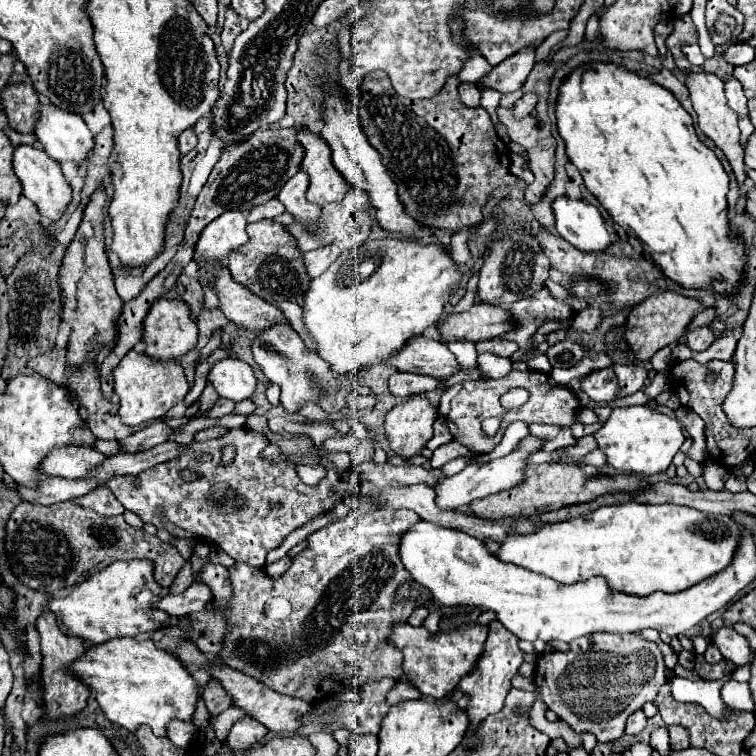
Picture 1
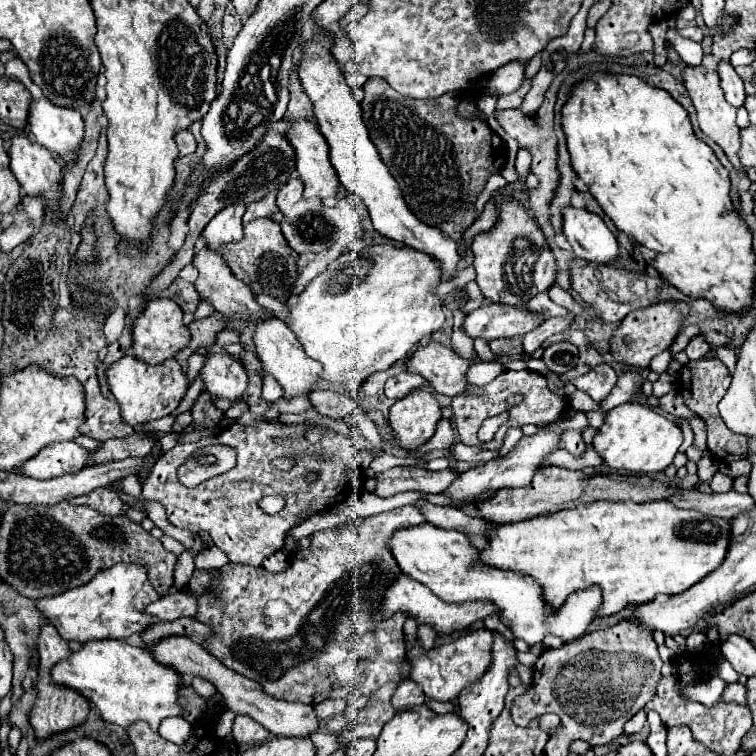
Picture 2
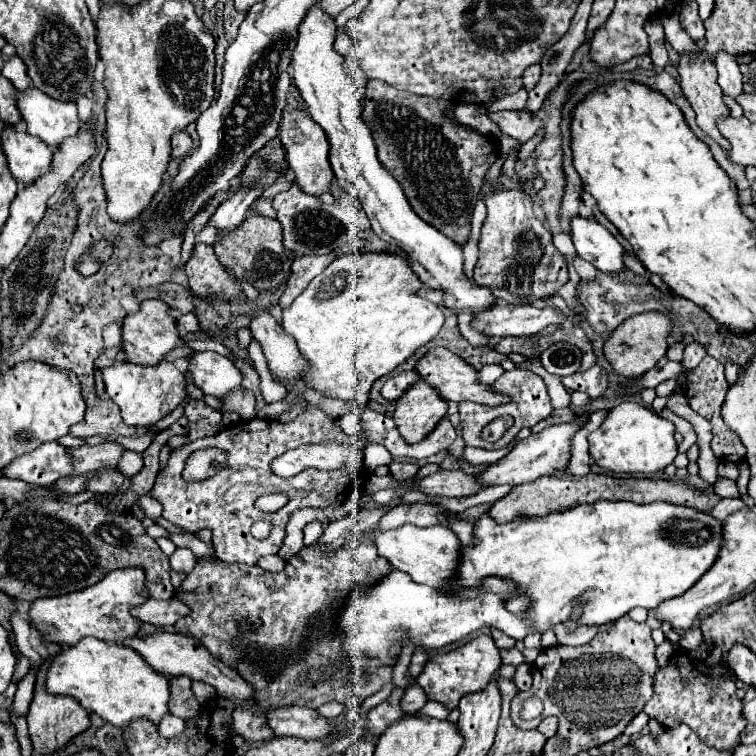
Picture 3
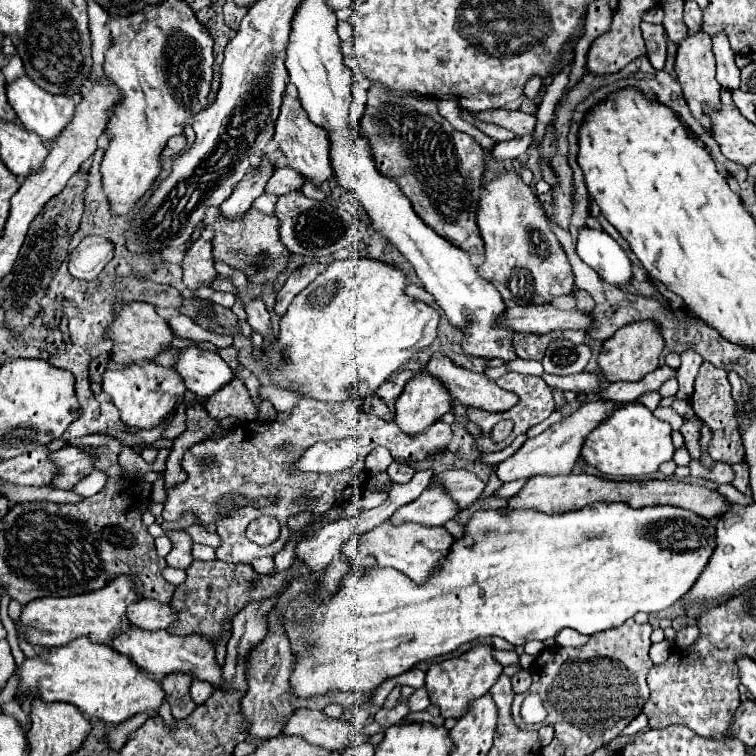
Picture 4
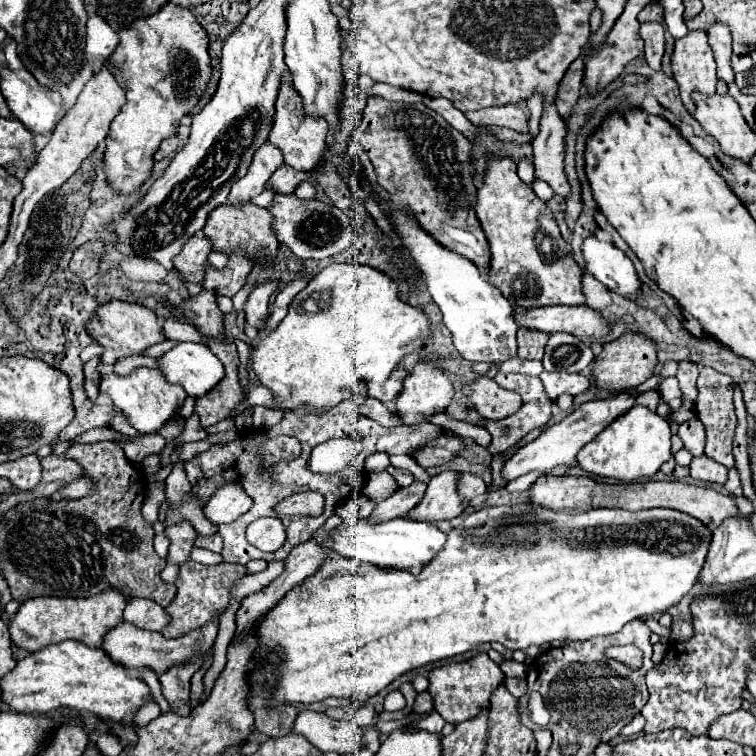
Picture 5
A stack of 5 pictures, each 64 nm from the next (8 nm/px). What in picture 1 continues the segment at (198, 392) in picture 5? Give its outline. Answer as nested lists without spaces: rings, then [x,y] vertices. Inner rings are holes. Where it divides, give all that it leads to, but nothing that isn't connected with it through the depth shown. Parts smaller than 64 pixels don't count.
[[[226,358],[226,360],[216,362],[210,368],[208,378],[220,396],[230,398],[234,402],[252,398],[258,384],[252,366],[238,358]]]

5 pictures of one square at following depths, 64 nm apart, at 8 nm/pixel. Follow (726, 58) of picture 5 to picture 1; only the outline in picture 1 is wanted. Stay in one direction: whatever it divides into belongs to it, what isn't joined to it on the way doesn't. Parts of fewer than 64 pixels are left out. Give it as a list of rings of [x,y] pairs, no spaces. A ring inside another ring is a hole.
[[[732,76],[732,78],[726,78],[724,80],[724,88],[726,88],[726,98],[728,98],[728,106],[742,118],[742,116],[748,116],[748,98],[744,96],[744,90],[742,90],[742,84]]]

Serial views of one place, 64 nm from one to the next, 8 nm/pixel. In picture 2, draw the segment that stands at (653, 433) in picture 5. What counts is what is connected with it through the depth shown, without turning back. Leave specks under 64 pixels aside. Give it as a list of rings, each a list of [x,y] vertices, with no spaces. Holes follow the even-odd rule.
[[[626,402],[608,412],[592,444],[604,462],[614,470],[624,470],[628,474],[654,474],[666,470],[666,466],[672,464],[682,440],[684,438],[678,424],[650,410],[646,404]]]

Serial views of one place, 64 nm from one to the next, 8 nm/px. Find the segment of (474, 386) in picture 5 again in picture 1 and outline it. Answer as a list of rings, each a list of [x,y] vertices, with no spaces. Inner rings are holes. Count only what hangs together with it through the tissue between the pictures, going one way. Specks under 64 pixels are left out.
[[[416,336],[416,340],[408,340],[396,356],[388,356],[384,364],[390,364],[402,372],[418,372],[430,374],[446,380],[454,372],[458,372],[458,362],[446,344],[438,340],[428,340],[426,336]]]

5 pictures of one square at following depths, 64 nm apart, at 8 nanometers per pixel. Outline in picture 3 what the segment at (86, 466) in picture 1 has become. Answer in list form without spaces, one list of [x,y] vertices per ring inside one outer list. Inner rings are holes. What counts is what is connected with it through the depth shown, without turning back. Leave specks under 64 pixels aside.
[[[48,442],[36,448],[36,452],[16,458],[2,472],[8,478],[20,478],[36,486],[48,486],[72,472],[72,454],[68,452],[68,446]]]

